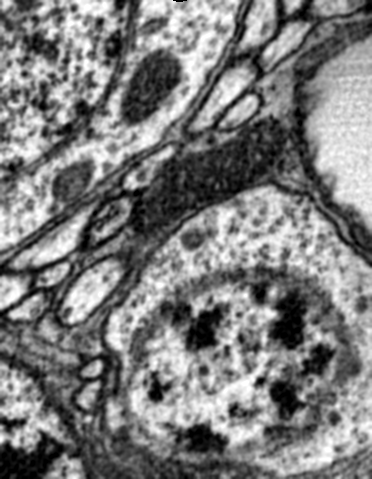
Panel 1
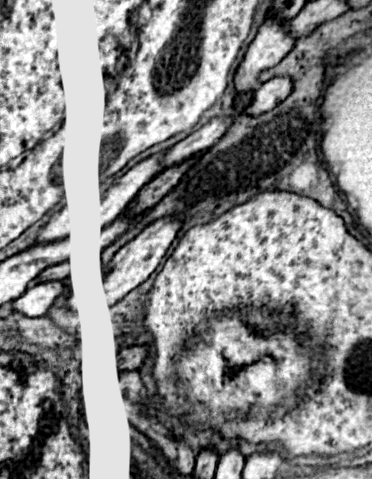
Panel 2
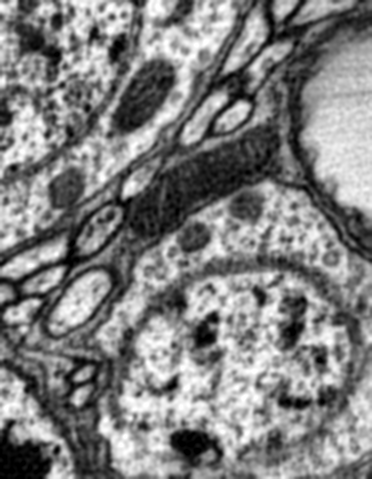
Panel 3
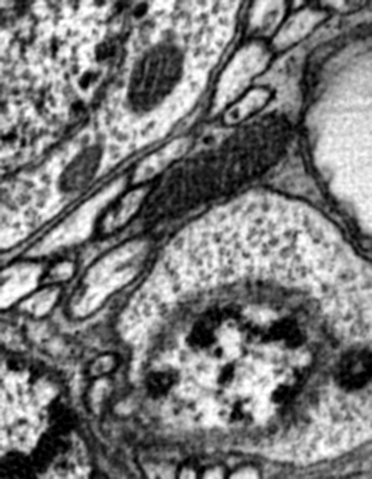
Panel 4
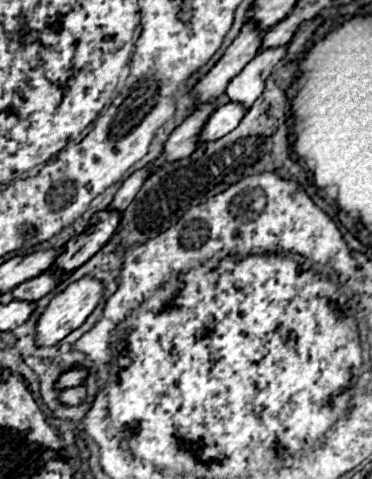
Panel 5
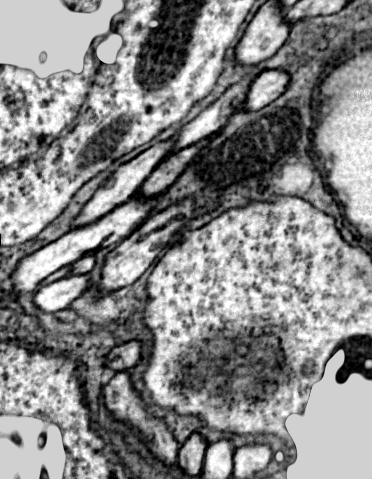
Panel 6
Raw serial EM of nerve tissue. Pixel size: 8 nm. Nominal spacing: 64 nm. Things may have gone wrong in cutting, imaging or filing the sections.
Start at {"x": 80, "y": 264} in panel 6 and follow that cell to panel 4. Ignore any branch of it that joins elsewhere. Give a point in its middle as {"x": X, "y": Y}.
{"x": 62, "y": 272}

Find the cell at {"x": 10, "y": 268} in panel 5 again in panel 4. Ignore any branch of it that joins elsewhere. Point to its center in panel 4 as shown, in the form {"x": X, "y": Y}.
{"x": 82, "y": 223}

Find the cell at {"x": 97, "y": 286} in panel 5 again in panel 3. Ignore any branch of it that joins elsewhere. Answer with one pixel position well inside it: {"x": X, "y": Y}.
{"x": 81, "y": 300}

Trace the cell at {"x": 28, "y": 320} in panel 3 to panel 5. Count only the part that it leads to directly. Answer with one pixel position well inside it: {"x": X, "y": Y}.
{"x": 6, "y": 318}

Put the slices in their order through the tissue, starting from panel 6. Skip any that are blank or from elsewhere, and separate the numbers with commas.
6, 2, 4, 1, 3, 5

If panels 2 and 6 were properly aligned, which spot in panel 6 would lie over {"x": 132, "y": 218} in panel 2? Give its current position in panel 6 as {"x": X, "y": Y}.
{"x": 121, "y": 220}

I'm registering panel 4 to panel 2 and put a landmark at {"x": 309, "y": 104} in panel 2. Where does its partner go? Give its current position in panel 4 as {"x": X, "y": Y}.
{"x": 298, "y": 106}

